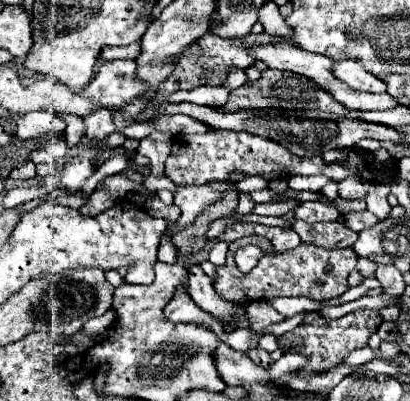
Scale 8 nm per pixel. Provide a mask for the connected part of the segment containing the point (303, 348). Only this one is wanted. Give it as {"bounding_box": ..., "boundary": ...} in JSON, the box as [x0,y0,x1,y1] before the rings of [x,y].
{"bounding_box":[281,309,381,375],"boundary":[[[359,309],[359,311],[347,313],[345,317],[335,319],[335,321],[323,319],[317,313],[309,313],[307,319],[299,327],[285,333],[281,339],[285,343],[299,343],[295,347],[295,351],[309,357],[309,363],[301,369],[301,373],[311,375],[311,373],[319,373],[319,371],[327,371],[327,369],[337,367],[347,357],[349,351],[365,347],[367,339],[371,337],[371,333],[379,325],[381,325],[381,315],[379,315],[379,311],[371,311],[371,309]]]}

